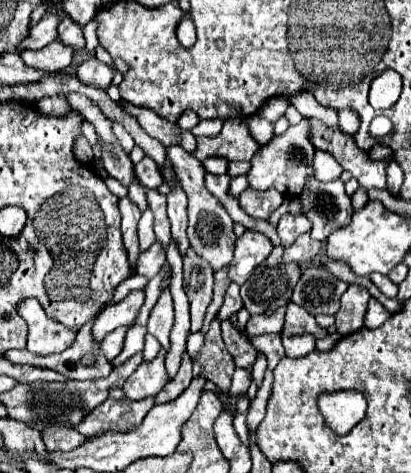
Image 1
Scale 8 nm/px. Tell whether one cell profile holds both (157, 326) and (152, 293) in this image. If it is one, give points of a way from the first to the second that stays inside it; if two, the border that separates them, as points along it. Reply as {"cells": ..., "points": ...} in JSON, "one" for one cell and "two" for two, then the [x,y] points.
{"cells":"two","points":[[146,325],[150,312],[156,305],[166,284]]}

